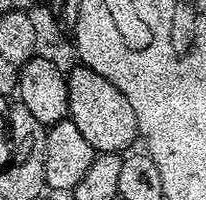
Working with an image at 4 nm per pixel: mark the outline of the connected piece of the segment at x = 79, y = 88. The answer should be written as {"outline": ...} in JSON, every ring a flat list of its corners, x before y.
{"outline":[[76,66,73,72,67,73,67,77,68,119,74,122,74,126,78,126,82,138,86,138,86,142,90,142,90,146,97,154,106,152,127,153,133,147,131,144,137,143,140,131,138,130,138,118,130,106,130,101,126,99,126,94,122,94,122,90,118,90,118,86,114,86,114,82,106,82,106,78,102,78,102,74,96,74,94,70,83,66]]}

